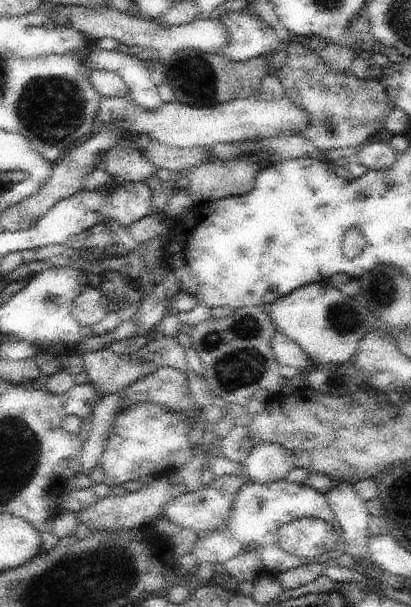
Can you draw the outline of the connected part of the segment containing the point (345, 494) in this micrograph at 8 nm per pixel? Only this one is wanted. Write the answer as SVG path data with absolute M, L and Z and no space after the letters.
M340 482L326 494L329 506L346 538L345 553L365 557L368 545L369 513L366 502L355 490L354 483Z

